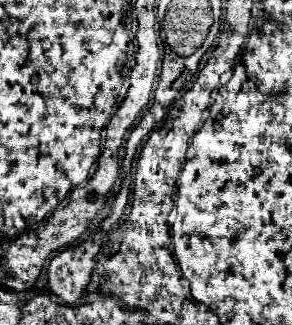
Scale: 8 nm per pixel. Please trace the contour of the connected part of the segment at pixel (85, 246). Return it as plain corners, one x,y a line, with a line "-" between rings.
83,240
77,246
61,250
49,264
49,288
67,304
75,304
83,295
95,266
99,246
91,240

